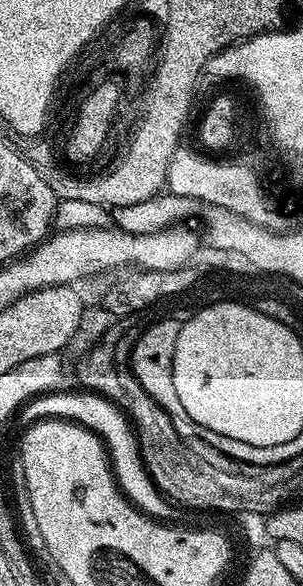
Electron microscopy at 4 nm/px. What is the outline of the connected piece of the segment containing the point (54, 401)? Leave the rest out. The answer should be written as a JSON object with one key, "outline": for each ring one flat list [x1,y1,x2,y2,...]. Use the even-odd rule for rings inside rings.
{"outline":[[74,391,51,392,47,395,39,396,22,407,19,418,22,418,25,424,56,418,75,422,92,431,106,447,106,453,110,458,110,466,113,469,114,478,121,489,121,493,137,509,149,517,158,520,174,519,171,517,174,516,176,507,157,490,153,481,151,481,144,458,139,450,138,438,129,418,119,409,118,405,108,400,108,398,94,394,93,391]]}

